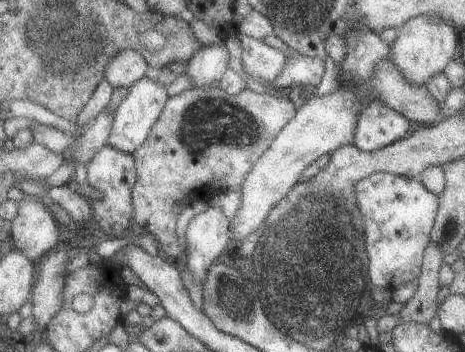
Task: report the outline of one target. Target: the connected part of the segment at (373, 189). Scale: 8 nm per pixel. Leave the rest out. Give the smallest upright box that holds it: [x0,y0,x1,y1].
[355,172,438,290]

